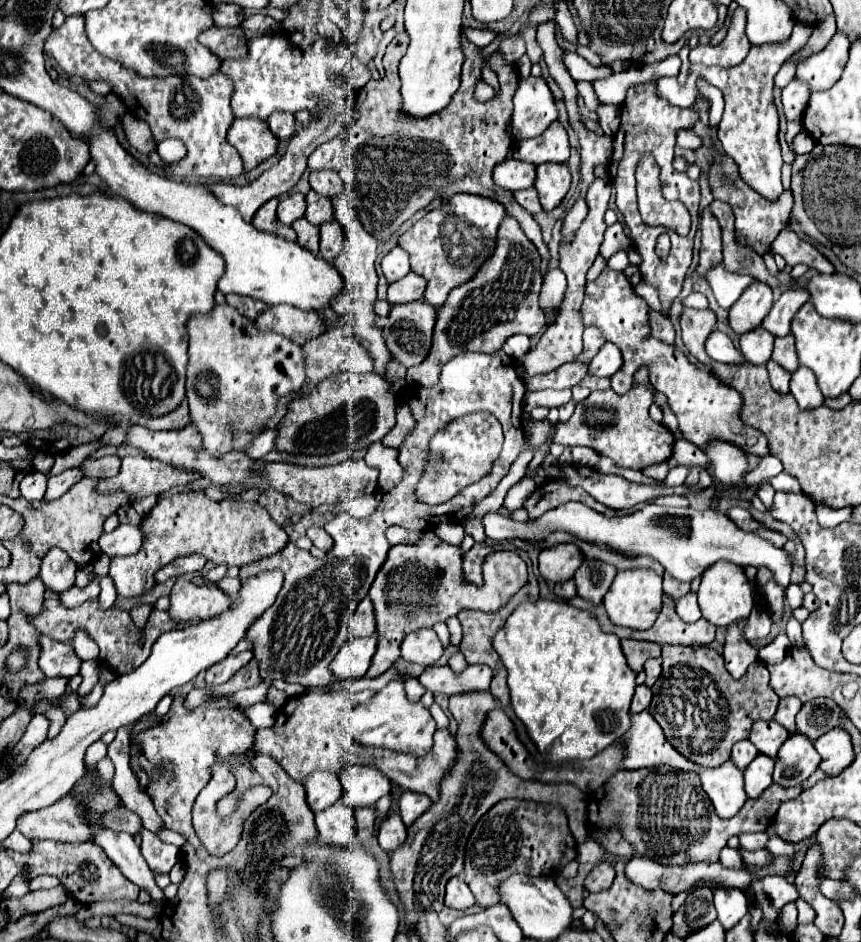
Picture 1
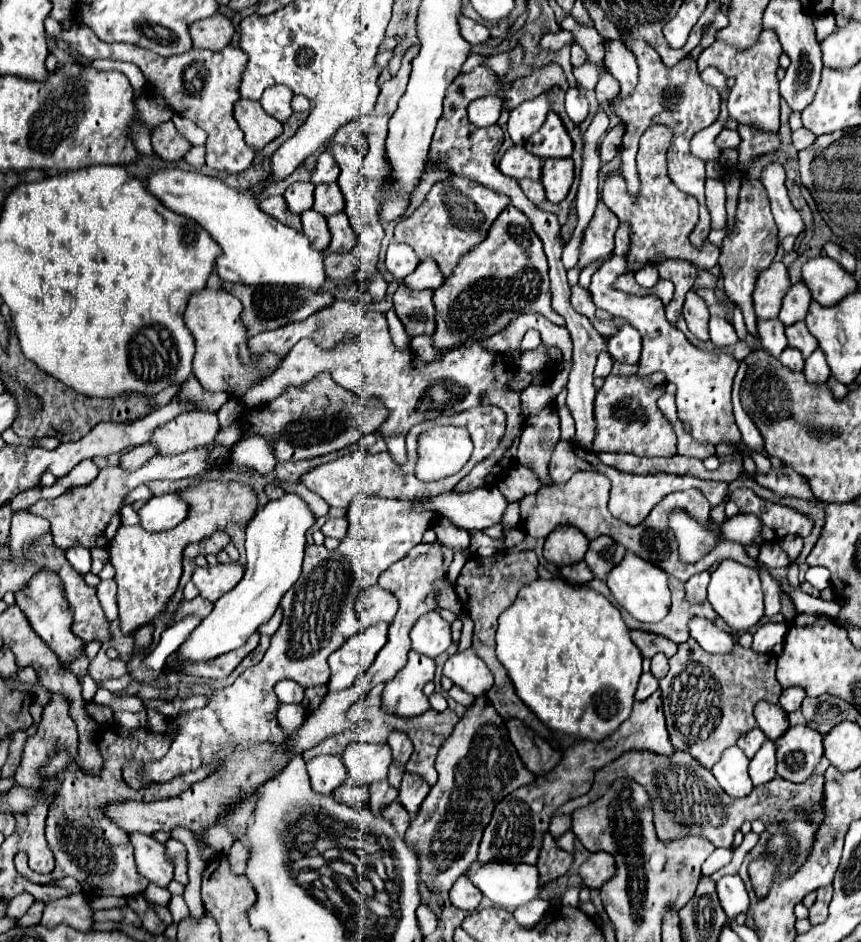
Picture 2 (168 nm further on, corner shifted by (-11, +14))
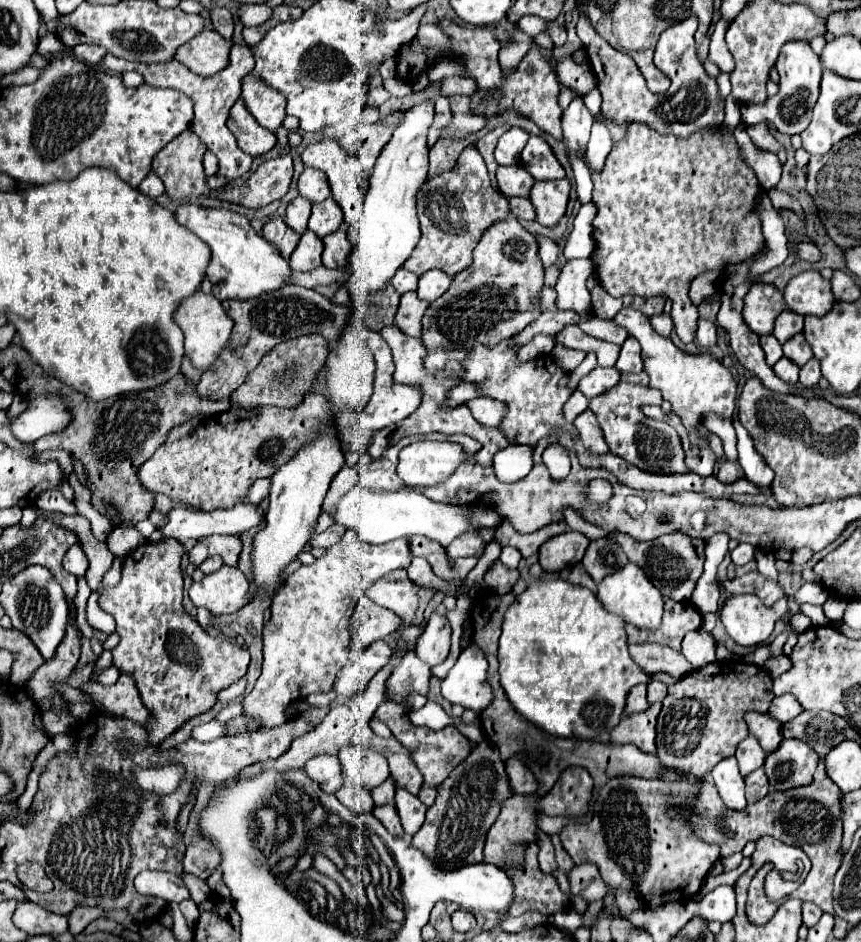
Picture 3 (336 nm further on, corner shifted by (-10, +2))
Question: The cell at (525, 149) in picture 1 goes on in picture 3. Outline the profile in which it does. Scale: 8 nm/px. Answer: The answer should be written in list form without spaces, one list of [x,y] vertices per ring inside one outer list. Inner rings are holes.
[[[538,135],[528,139],[528,145],[524,147],[524,151],[520,155],[520,163],[522,163],[524,169],[528,169],[528,173],[536,181],[562,179],[566,175],[564,167],[556,159],[552,147]]]

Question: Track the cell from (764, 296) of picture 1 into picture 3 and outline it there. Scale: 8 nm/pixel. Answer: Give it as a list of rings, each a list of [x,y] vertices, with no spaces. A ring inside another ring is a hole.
[[[756,283],[744,297],[744,321],[756,335],[768,335],[776,317],[786,309],[782,293],[768,283]]]

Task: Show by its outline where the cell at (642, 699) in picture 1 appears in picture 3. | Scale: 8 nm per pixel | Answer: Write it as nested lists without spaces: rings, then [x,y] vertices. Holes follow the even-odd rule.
[[[640,683],[640,685],[632,687],[630,693],[628,693],[626,713],[638,713],[638,711],[644,711],[646,707],[648,707],[648,701],[646,701],[646,683]]]

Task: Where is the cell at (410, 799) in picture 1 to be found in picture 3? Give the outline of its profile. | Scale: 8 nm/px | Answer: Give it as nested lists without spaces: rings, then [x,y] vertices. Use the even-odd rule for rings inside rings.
[[[396,789],[396,811],[402,819],[402,827],[408,837],[412,837],[424,823],[426,805],[406,789]]]

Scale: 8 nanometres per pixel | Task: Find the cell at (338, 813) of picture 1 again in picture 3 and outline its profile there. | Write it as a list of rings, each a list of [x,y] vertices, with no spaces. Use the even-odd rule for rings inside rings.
[[[346,783],[346,785],[344,785],[342,789],[338,789],[334,795],[338,797],[338,801],[340,801],[342,805],[346,805],[346,807],[348,807],[350,811],[354,811],[354,813],[372,813],[372,809],[374,809],[370,791],[358,787],[358,785]]]

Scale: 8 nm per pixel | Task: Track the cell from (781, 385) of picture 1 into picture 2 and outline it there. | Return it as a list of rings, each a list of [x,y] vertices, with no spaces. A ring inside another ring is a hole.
[[[785,347],[783,353],[779,355],[779,361],[781,361],[785,367],[795,369],[795,371],[801,371],[801,369],[803,369],[803,363],[805,363],[803,355],[801,355],[797,349],[793,349],[793,347]]]

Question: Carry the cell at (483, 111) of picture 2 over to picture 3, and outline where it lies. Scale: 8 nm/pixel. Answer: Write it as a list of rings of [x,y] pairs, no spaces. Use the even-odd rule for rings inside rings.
[[[468,145],[462,151],[458,165],[450,173],[432,177],[422,185],[422,191],[418,195],[418,217],[422,237],[414,247],[414,253],[406,259],[404,267],[416,275],[422,275],[428,269],[436,267],[454,277],[458,271],[466,269],[472,263],[472,251],[478,245],[482,233],[496,221],[512,217],[512,213],[508,197],[492,189],[486,165],[482,163],[482,155],[478,153],[476,145]],[[468,173],[474,181],[478,181],[478,189],[468,187]]]

